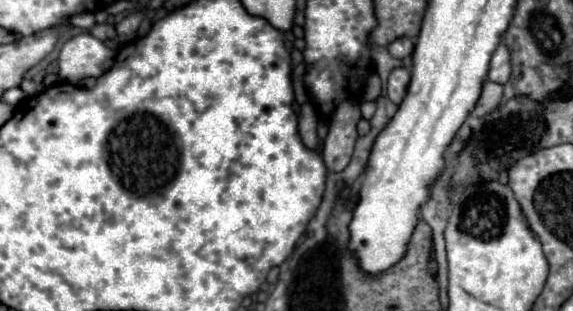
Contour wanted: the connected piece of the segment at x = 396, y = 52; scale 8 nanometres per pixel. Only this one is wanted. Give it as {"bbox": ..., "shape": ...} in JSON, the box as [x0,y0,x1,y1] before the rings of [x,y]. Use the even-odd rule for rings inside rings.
{"bbox":[388,38,414,60],"shape":[[[398,38],[396,42],[388,44],[390,56],[392,56],[392,58],[398,58],[398,60],[410,56],[412,50],[414,50],[414,44],[412,44],[412,40],[408,40],[408,38]]]}

